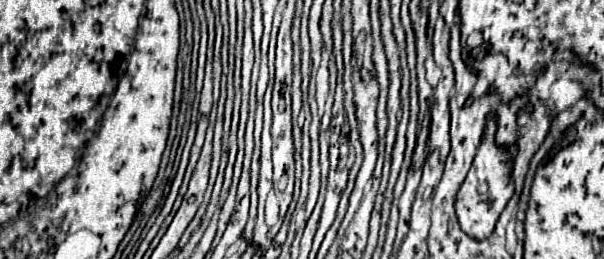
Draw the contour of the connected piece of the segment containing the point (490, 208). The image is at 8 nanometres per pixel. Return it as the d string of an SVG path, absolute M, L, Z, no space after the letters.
M489 120L483 142L481 142L481 146L477 150L473 168L469 170L469 174L467 174L463 186L461 186L459 194L457 194L457 202L455 202L461 230L467 236L475 238L475 240L485 240L485 238L491 236L491 232L495 230L495 222L497 222L499 214L505 210L509 198L513 196L509 158L515 154L515 148L513 150L499 148L495 144L495 130L497 130L495 120Z

